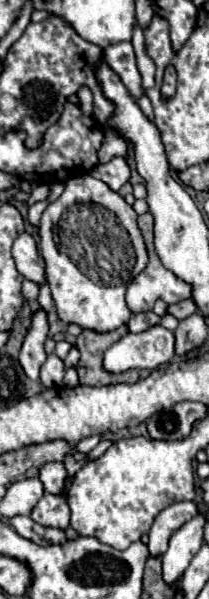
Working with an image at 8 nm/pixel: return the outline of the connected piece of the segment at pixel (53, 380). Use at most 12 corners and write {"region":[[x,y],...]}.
{"region":[[49,354],[41,368],[41,384],[61,384],[65,368],[61,358]]}

